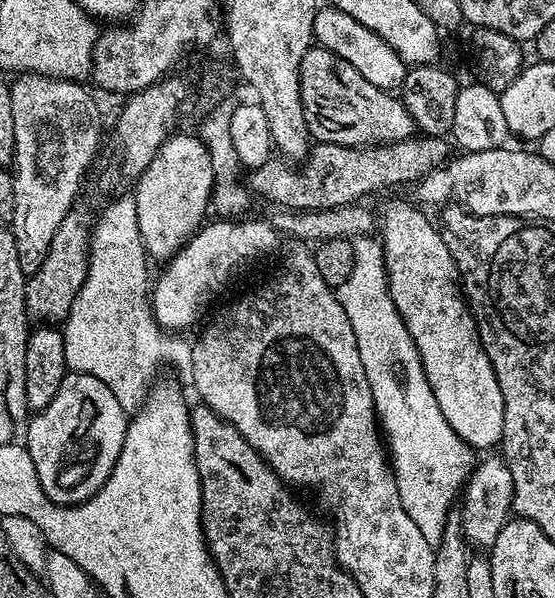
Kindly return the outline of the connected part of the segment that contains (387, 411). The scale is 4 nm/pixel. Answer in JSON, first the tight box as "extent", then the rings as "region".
{"extent":[337,235,477,546],"region":[[[374,235],[357,236],[350,243],[353,250],[353,270],[337,289],[341,310],[345,310],[349,326],[353,326],[353,338],[357,338],[357,354],[361,354],[361,366],[365,366],[365,378],[369,378],[369,386],[373,390],[377,420],[389,447],[391,467],[395,473],[397,490],[401,494],[401,506],[405,514],[413,518],[413,523],[417,530],[421,530],[425,542],[437,546],[443,537],[447,515],[456,507],[461,489],[477,463],[477,456],[455,433],[453,426],[445,422],[445,414],[441,414],[441,406],[437,406],[437,398],[433,398],[433,390],[429,390],[429,378],[425,378],[421,354],[391,297],[382,239]]]}

